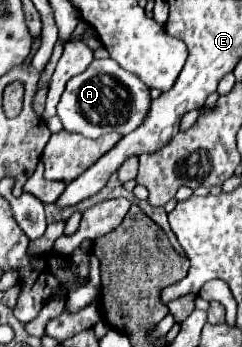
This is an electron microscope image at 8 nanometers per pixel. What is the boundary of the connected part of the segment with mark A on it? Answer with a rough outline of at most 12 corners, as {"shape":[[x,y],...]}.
{"shape":[[111,58],[67,82],[65,130],[99,138],[143,122],[149,88]]}

